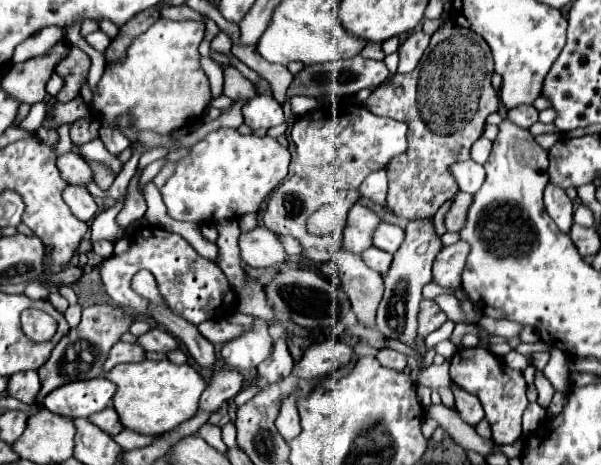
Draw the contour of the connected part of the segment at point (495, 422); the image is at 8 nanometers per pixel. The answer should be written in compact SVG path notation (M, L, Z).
M486 346L460 348L450 360L450 378L456 386L476 394L484 406L486 420L492 426L492 440L496 444L512 444L522 436L522 412L528 406L526 380L520 370L512 370L504 360L492 354Z

